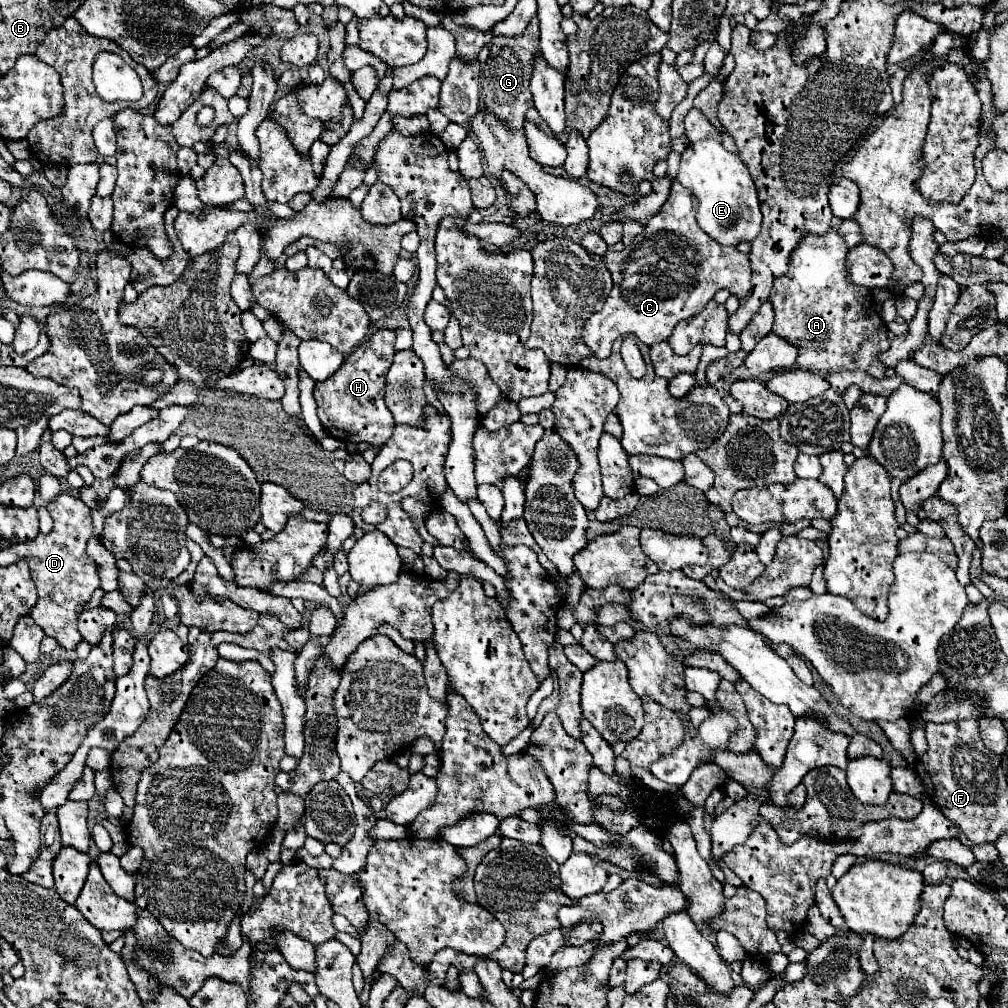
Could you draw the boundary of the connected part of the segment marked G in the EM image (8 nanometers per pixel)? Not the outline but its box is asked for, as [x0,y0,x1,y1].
[481,17,539,127]

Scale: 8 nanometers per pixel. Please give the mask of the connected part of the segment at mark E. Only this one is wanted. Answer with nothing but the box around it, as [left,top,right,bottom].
[675,139,761,247]

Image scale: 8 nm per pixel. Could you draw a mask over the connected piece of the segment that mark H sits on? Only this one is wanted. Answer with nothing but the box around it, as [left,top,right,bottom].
[313,329,395,447]

